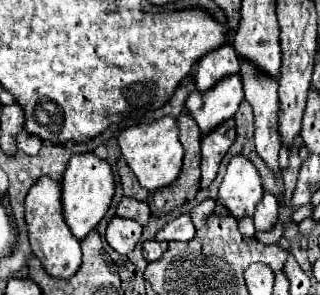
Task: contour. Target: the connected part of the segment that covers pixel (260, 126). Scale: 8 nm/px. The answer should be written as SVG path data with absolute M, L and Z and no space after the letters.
M241 60L241 82L245 88L245 100L253 106L255 112L255 148L263 162L269 166L275 178L281 176L279 150L281 140L277 134L277 80L265 76Z

